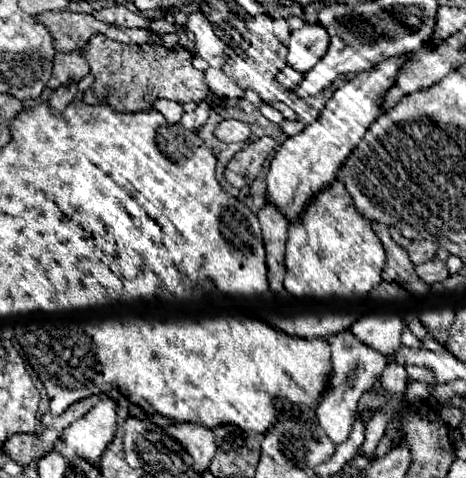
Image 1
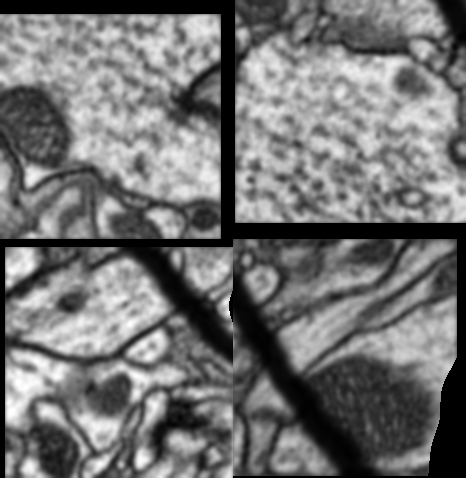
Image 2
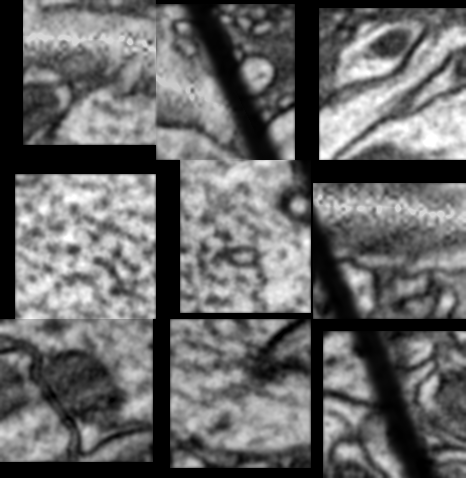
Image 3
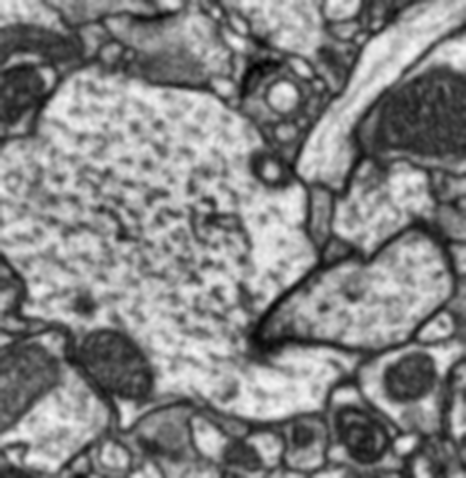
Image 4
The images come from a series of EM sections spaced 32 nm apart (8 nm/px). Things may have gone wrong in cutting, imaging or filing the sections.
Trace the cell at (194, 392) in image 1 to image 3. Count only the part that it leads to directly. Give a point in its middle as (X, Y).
(107, 264)

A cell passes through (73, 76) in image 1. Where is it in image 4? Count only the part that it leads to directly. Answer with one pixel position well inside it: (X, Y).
(93, 35)

